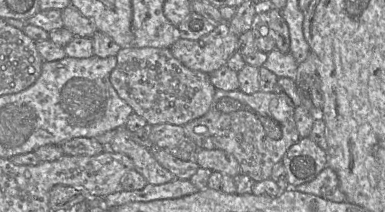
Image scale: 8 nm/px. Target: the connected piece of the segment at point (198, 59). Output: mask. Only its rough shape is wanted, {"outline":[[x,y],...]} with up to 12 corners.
{"outline":[[223,21],[169,49],[187,68],[210,74],[226,65],[238,38]]}

